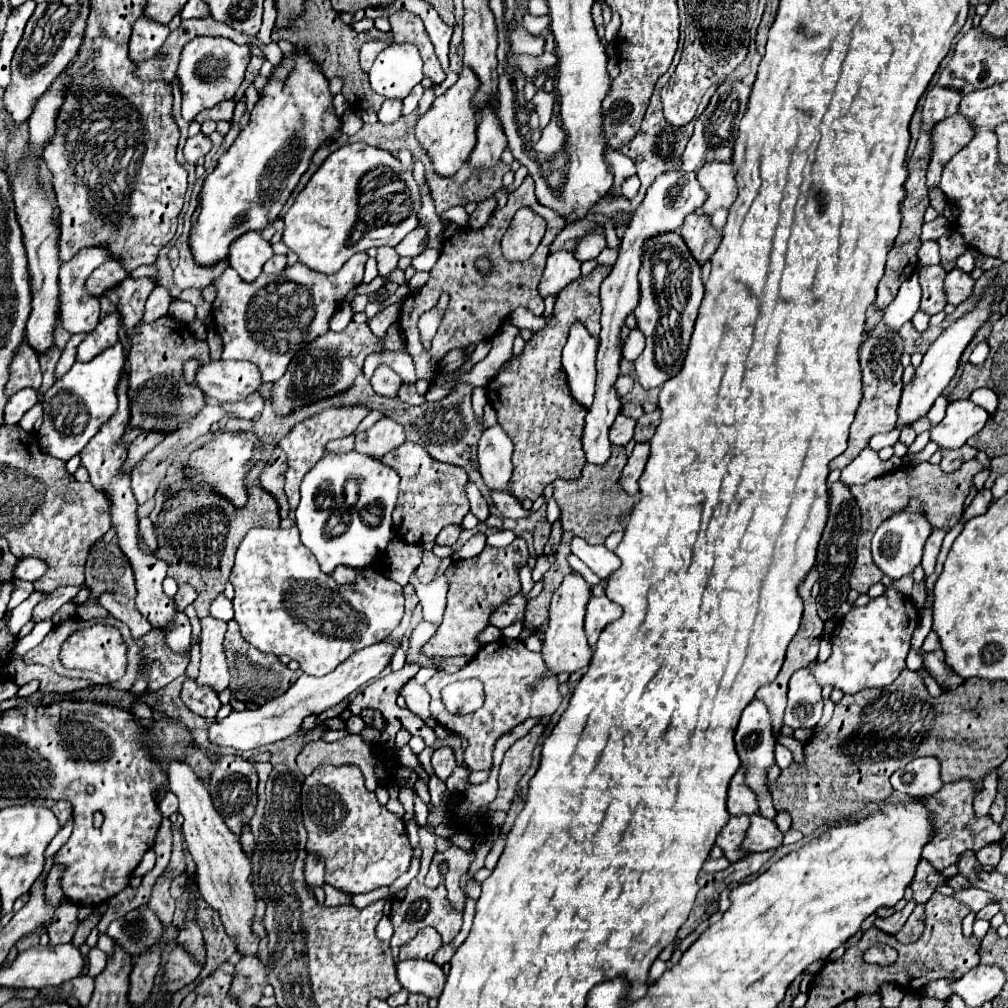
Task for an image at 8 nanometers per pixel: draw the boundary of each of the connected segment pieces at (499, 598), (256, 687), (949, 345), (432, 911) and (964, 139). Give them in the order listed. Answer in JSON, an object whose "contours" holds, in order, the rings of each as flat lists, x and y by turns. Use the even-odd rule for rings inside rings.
{"contours":[[[516,537,504,549,486,547,474,559,454,561,444,571,444,577,450,585,444,621,438,627,436,635,424,647,424,653,428,657,432,657,432,655,442,655,442,657,464,655,464,657,472,659,474,653,478,653,478,649,480,649,478,635,488,627,488,619,494,613,494,609,522,591,518,571,522,565,528,563,528,555,530,553,528,553,526,541,522,537]],[[232,619,228,621,228,631,224,637,224,653,226,653,226,661,228,661,228,669,230,669,230,691,232,697,236,697,238,701,248,701,248,703,256,703,256,705,264,705,266,701,282,695,288,691,288,687,292,687,296,683,296,679,300,677,300,669,298,671,290,671,286,665,282,665,278,661,276,655,272,653,262,653,258,649,254,649,248,641,242,639,238,623]],[[998,281,988,283,980,301,974,305,972,311,964,313,962,317,958,317,948,329,942,331,942,335,928,347,928,351,924,353,924,359,920,363,920,367,916,369,912,381,908,385,904,385,902,391,902,399,900,399,900,407,898,407,898,429,902,429,904,425,910,425,912,421,916,421,918,417,926,415,928,409,932,407,932,403,936,401,936,397,948,387,950,379,954,377,956,369,958,369,958,361,964,353,964,349,970,345,970,341,974,339,974,335,978,333,978,329,992,317,992,305,996,303,998,297]],[[418,827,418,833,420,833,420,847,422,847,420,873,418,873,418,877,416,877,404,891,400,891,398,895,394,895,394,899,392,899,392,913,390,913,390,921,392,921,392,925,394,925,394,937,392,937,392,941,390,941,392,949,402,947,402,945,406,943,406,933,408,933,408,931,414,931,414,929,418,931,418,929,422,929,422,925,424,925,424,927,426,927,426,925,436,927,436,931,440,933,444,943,450,943,450,941,458,935,458,931,460,931,460,927,462,927,462,913,450,911,448,901,446,901,446,897,444,897,444,889,428,889,428,887,424,885,424,877,426,877,426,873,428,873,428,867,430,867,430,861,432,861,434,853,436,853,436,843,434,843,434,837,432,837,426,829]],[[960,113,940,121,932,129,932,157,928,163,928,187,940,183,942,167,970,143,974,137,972,125]]]}

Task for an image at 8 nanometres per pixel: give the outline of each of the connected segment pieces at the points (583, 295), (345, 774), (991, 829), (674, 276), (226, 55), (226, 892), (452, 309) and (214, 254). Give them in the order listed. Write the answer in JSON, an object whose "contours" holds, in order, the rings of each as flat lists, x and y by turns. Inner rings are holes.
{"contours":[[[598,265,590,275,578,277,566,289,562,289,562,293,556,297,554,315,548,319,546,329,536,333,524,345,524,351,504,363,494,379,486,385,488,401,498,413,498,423,514,443,514,475,510,493,514,493,518,499,534,501,542,495,548,483,556,479,576,479,586,465,582,449,586,407,582,407,570,395,566,375,560,365,560,353,574,321,582,321,588,331,598,337,602,309,598,291,610,271,610,265]],[[320,765,306,777,302,785,302,819,308,831,306,851,320,857,326,865,326,883,334,885,336,889,358,895,378,889,382,885,390,885,402,873,410,869,412,861,412,847,408,843,404,821,390,813,386,807,380,807,376,795,366,789,364,775,358,765]],[[958,779,958,781,946,783,940,791,926,797,924,805,930,811,930,819,934,825,934,829,932,829,934,837,924,845,922,857,928,859,938,871,942,871,950,863,956,863,964,851,968,851,968,849,978,851,980,847,1002,839,1002,831,1000,831,998,823,994,823,990,817,982,817,982,819,974,817,974,796,975,789,970,779]],[[658,233,644,245,646,253,642,253,642,267,638,275,640,301,634,315,640,331,646,337,646,349,634,361,634,367,640,385,644,389,652,389,664,385,670,377,680,373,706,287,702,281,702,267,686,247,680,233]],[[196,37,186,43,178,65,178,79,182,87,182,117,190,123,200,111,210,109,224,99,232,99,244,81,244,71,250,63,250,57,252,55,246,45,236,45,226,37],[212,57,218,59,218,63,214,63]],[[170,763,168,767,170,791,178,795,180,815,184,817,182,833,188,845,188,853,196,863,196,881,202,897,214,907,224,923,228,935,234,935,238,941,238,953,242,955,260,955,260,939,252,935,250,925,256,907,256,895,250,883,250,859,242,853,238,837,226,827,224,819,212,805,210,793,204,789,196,773,184,763]],[[526,175,526,179,522,181,522,185,510,193,508,203,502,209,496,209,486,227,482,229,470,229,470,227,462,227,456,231,454,237,446,239,442,245,442,255,436,261,436,265,430,271,430,281,416,293,410,293,406,297,406,301,402,303,402,311,400,311,400,327,404,331,406,337,406,345,408,351,414,359,416,365,416,375,418,379,434,379,438,367,434,367,444,353,448,353,450,349,464,349,468,345,476,345,480,341,492,339,494,333,500,329,502,321,518,307,526,307,528,311,532,311,534,315,542,315,544,313,544,299,538,295,538,283,542,277,542,269,546,265,546,257,550,253,550,245,554,241,554,237,566,227,566,219,562,215,558,215,554,209,542,205,536,199,534,193,534,179,530,175],[520,207,530,207,534,213,542,215,546,219,546,235,540,241,536,253,526,261,526,263,510,263,502,257,500,253,500,239,506,233,514,213],[480,257,488,257,488,261,492,263,490,273,480,273,476,267,476,261],[442,293,450,295,450,305,444,313,444,319,438,327,436,337,432,339,432,347,430,349,422,349,422,341,420,341,420,331,416,327,420,315,428,309,432,309,438,301,438,297]],[[296,51,294,57,284,57,280,67,272,71,268,85,260,93,260,101,250,113,250,123,240,131,234,145,218,159,216,169,204,181,190,231,190,247,194,259,198,259,200,265,212,265,228,255,228,247,236,237,246,231,260,231,270,221,274,221,280,215,286,199,298,185,300,177,308,169,318,145,328,141,338,129,340,121,334,115,328,81,326,77,322,77,322,73,318,73,318,65,314,65,314,61,310,61,310,57,306,57,306,53,302,51]]]}

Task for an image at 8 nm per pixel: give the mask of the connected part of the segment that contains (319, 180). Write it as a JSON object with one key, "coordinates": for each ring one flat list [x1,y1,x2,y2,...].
{"coordinates":[[366,143,344,145,318,167,306,187,298,193,294,205,284,215,284,235,282,241,292,249,298,259,318,273,336,273,352,255,360,251,368,251,370,247,390,245,396,247,410,231,418,225,418,207,420,207,420,191,412,173,402,167,402,163,388,151]]}

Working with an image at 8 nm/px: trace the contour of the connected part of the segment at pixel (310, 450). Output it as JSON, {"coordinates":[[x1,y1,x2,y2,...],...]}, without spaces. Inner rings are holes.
{"coordinates":[[358,403,358,405,342,405,342,407,328,407,300,423,296,423,282,439,280,439,280,447,282,451,288,455,288,471,286,471,286,485,284,485,284,491,286,491,286,497,288,497,288,503,290,503,290,511,294,511,300,503,300,481,306,473,306,469,310,469,310,465,314,465,314,461,318,461,318,457,322,457,324,449,326,449,326,443,332,441,332,439,338,439,338,437,346,437,350,433,356,431,358,423,370,413,370,407,366,407,364,403]]}

